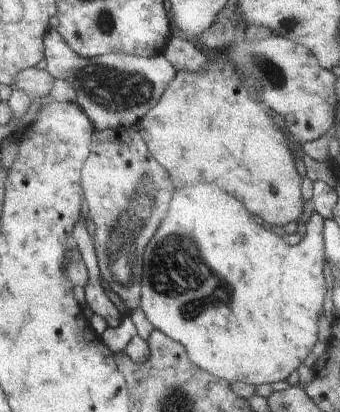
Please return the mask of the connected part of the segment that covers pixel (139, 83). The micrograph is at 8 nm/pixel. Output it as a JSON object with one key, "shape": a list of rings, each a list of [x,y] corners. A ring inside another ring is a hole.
{"shape":[[[56,29],[44,38],[47,67],[55,80],[64,80],[79,94],[79,106],[87,113],[95,129],[113,127],[131,129],[144,119],[146,112],[155,108],[178,70],[167,57],[140,57],[127,53],[109,53],[98,57],[84,57],[74,51]]]}

